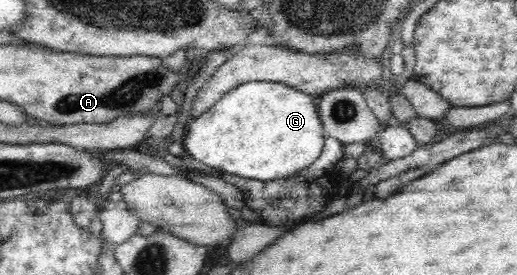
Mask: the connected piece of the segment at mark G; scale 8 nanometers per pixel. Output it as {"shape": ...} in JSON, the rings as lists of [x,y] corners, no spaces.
{"shape":[[[253,81],[246,82],[236,86],[234,90],[227,92],[217,104],[213,104],[211,108],[203,111],[198,117],[191,119],[189,123],[189,129],[187,130],[187,135],[183,136],[181,139],[183,146],[187,154],[193,156],[198,161],[208,167],[212,167],[223,174],[236,175],[243,178],[255,179],[260,181],[274,181],[277,179],[283,179],[297,175],[300,171],[308,168],[316,162],[322,153],[324,148],[324,140],[326,139],[324,134],[324,128],[321,124],[321,119],[319,118],[318,98],[313,95],[306,94],[301,90],[296,90],[292,86],[283,84],[282,82],[269,82],[269,81]]]}

